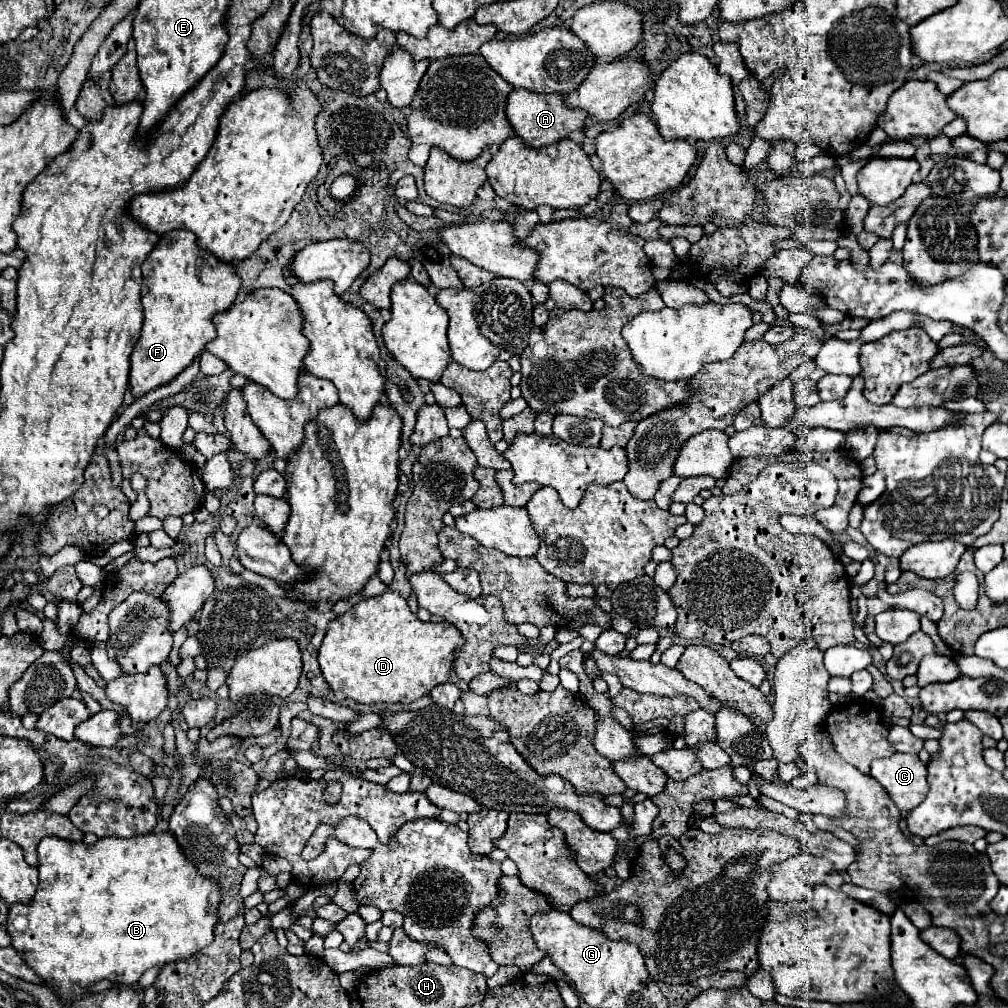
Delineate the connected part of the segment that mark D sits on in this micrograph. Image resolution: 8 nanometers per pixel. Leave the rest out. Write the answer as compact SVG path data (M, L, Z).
M384 592L380 596L364 598L354 604L348 612L334 618L328 624L328 632L318 650L318 662L324 680L330 684L334 692L342 692L344 696L360 702L360 704L376 704L376 702L404 702L410 704L420 696L428 694L434 686L448 682L452 668L452 652L462 646L462 634L452 624L434 624L420 622L416 614L410 612L406 600L398 592Z

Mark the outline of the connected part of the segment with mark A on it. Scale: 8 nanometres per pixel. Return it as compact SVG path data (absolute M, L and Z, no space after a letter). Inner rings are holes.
M512 90L506 102L506 118L514 130L514 136L522 138L526 146L542 148L552 142L564 140L570 132L586 126L586 112L564 106L560 94L536 94L528 90Z

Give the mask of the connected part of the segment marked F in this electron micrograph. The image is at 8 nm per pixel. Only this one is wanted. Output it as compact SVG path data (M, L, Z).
M188 230L164 234L142 264L142 274L144 326L130 358L130 392L134 398L172 382L194 362L206 344L216 338L212 318L226 312L240 290L234 268L216 260L210 252L202 252Z

